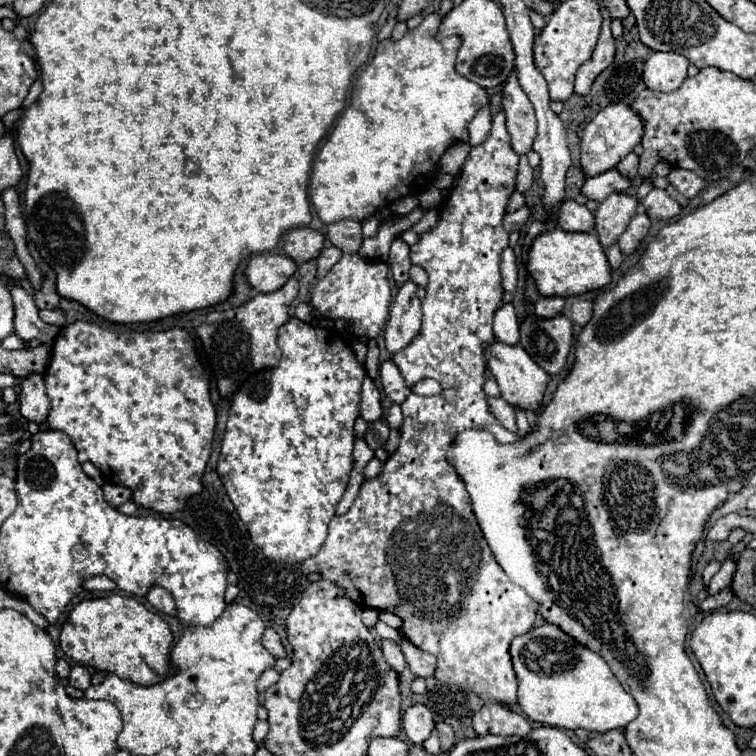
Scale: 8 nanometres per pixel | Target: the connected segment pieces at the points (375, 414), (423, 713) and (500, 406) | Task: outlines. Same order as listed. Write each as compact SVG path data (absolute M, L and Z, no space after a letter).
M364 378L362 382L362 402L360 402L360 416L366 422L376 422L382 418L382 406L380 406L380 392L374 386L370 378Z
M412 704L404 714L402 714L402 728L410 742L422 744L430 732L434 730L434 720L432 712L424 704Z
M488 398L488 404L490 404L492 414L498 418L498 422L506 430L516 432L516 414L514 414L514 408L510 404L506 404L502 398Z

